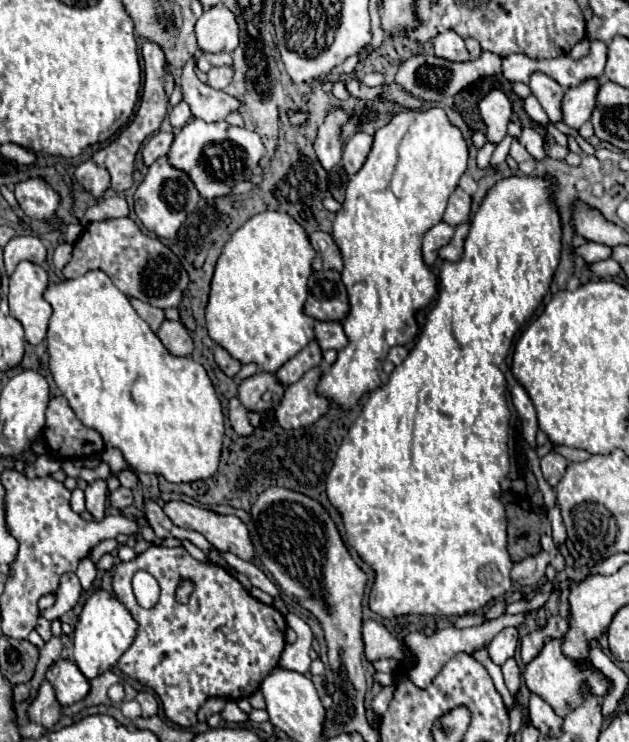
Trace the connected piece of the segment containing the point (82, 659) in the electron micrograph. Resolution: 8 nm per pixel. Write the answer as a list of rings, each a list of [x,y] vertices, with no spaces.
[[[95,590],[87,598],[83,612],[79,616],[79,624],[75,626],[75,632],[73,632],[75,664],[89,680],[93,680],[117,664],[117,660],[133,644],[135,636],[137,636],[137,622],[129,614],[129,610],[113,594]]]

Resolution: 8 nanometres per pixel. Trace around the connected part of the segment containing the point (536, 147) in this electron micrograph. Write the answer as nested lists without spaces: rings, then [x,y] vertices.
[[[523,128],[523,134],[519,136],[519,142],[527,148],[527,152],[533,158],[545,158],[545,150],[543,150],[543,136],[535,130],[535,128]]]

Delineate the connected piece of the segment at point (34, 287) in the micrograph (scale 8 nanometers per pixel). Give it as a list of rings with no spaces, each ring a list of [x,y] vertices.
[[[21,262],[11,274],[9,310],[11,316],[23,324],[25,340],[29,344],[41,344],[47,338],[51,316],[49,302],[43,298],[47,286],[49,274],[33,262]]]

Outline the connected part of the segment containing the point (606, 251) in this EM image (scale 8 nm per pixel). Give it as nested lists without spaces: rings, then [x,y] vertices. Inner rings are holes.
[[[587,242],[581,248],[577,248],[577,254],[581,254],[587,262],[599,262],[599,260],[607,260],[611,258],[611,248],[605,244],[597,244],[597,242]]]

